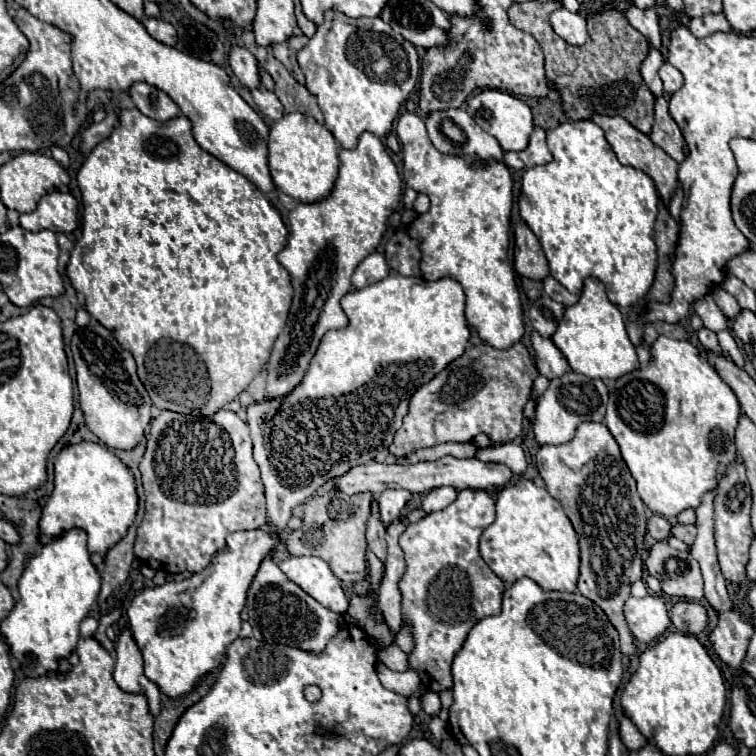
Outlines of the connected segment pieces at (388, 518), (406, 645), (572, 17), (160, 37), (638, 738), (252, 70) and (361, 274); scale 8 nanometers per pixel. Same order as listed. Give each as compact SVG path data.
M386 490L380 494L378 504L380 504L380 518L382 518L384 526L388 526L394 518L400 516L400 510L404 508L404 504L410 498L412 498L412 494L406 490Z
M402 626L400 634L396 636L396 644L398 644L404 652L410 652L410 650L412 650L412 636L410 636L410 628L408 628L408 626Z
M558 8L550 16L550 24L554 32L564 38L568 44L584 44L588 40L588 30L586 30L586 20L574 12L568 12L566 8Z
M146 16L144 20L142 20L142 24L144 24L144 28L148 30L148 34L154 38L154 40L158 40L158 42L162 42L162 44L166 44L166 46L174 46L176 44L176 30L174 30L174 26L170 24L170 22L164 22L164 20L160 20L160 18L150 18L150 16Z
M624 714L624 718L620 720L620 736L622 742L626 744L628 750L640 750L646 746L646 738L642 736L642 732L638 732L638 728L634 728L634 722Z
M240 46L232 48L232 52L230 52L230 68L232 68L232 72L236 74L236 78L240 80L240 84L246 90L254 90L254 88L262 86L258 62L246 48L240 48Z
M372 252L356 268L356 272L352 276L352 284L354 284L354 288L364 288L378 280L384 280L388 274L390 274L390 268L386 264L386 258L380 252Z

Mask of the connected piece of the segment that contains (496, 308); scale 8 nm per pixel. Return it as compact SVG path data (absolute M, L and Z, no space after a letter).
M404 112L398 118L396 134L402 144L404 154L404 180L416 192L424 192L430 198L430 210L418 214L408 226L412 238L422 240L422 260L420 270L426 280L438 280L444 276L456 278L466 292L466 320L478 330L484 342L494 348L510 348L520 342L524 334L522 322L522 304L520 292L514 282L514 268L508 262L508 244L510 244L510 210L512 210L512 176L504 164L488 162L488 166L468 164L458 156L446 156L434 148L428 138L426 124L418 114Z

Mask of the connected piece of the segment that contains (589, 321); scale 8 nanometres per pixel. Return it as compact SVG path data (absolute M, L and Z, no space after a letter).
M596 278L584 280L580 300L564 310L564 316L558 322L552 342L562 350L570 368L588 378L620 378L638 368L636 350L628 340L622 314L618 306L606 298L606 288Z

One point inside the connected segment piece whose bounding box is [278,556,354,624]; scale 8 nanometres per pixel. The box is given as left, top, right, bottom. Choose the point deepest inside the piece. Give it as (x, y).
(313, 575)

